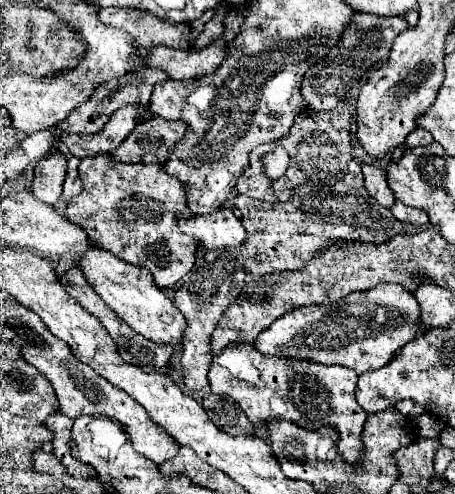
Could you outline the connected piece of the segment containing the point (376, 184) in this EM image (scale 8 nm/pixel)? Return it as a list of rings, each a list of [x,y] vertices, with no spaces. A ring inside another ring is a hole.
[[[362,166],[362,172],[364,172],[364,186],[366,190],[376,198],[376,202],[384,208],[392,208],[396,198],[390,190],[390,186],[386,184],[386,174],[376,168],[376,166]]]

